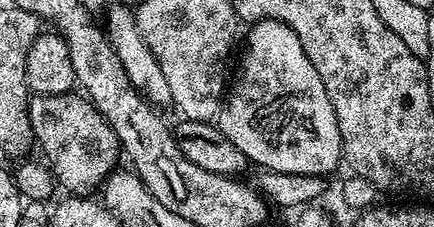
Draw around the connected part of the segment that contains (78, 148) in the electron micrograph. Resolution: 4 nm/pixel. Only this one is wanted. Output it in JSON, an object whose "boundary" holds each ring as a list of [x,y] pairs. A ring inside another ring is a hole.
{"boundary":[[[75,91],[53,95],[34,94],[29,99],[29,118],[31,119],[33,136],[36,144],[41,144],[45,153],[46,164],[53,172],[56,184],[64,192],[76,196],[88,196],[92,194],[95,187],[100,188],[109,174],[118,166],[118,159],[121,159],[120,141],[113,127],[107,124],[106,119],[94,107],[84,94]]]}

